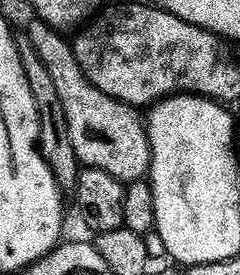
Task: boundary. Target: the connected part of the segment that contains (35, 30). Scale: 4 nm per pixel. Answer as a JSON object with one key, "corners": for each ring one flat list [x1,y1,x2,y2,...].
{"corners":[[29,19,26,34,34,49,38,49,38,57,42,57,50,78,54,80,62,109,66,109,66,129,70,133,70,145,74,145,76,160,86,167,106,169,110,177,125,185,145,178,152,163,152,146,141,112,95,87,82,73,71,42,61,32,40,19]]}

